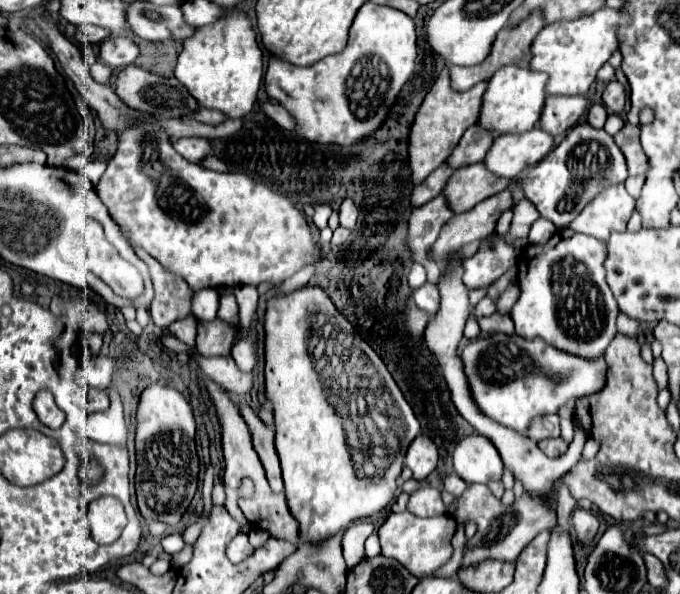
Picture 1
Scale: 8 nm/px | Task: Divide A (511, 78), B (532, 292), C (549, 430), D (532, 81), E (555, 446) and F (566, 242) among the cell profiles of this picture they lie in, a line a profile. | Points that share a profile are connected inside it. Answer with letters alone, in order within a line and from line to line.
A D
B F
C
E

